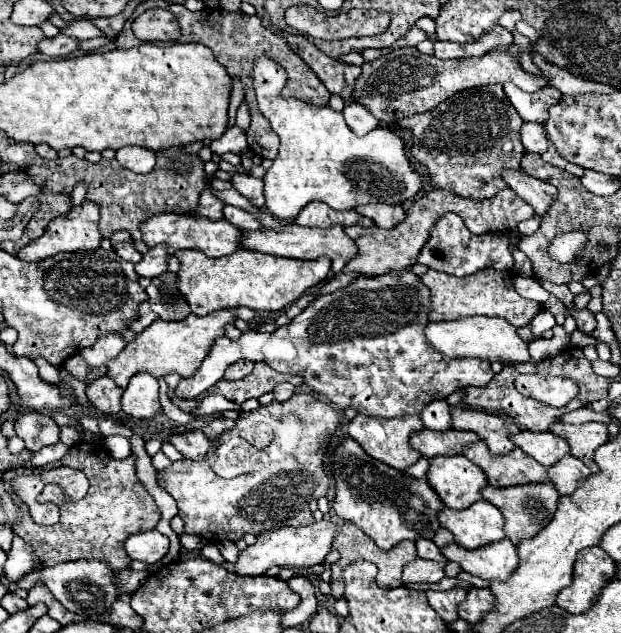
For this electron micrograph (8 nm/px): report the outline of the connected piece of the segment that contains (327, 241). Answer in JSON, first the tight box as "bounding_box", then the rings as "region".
{"bounding_box":[245,223,357,273],"region":[[[295,223],[283,225],[281,231],[271,231],[271,229],[259,229],[259,231],[245,231],[245,249],[261,251],[261,253],[271,253],[279,257],[293,257],[293,259],[317,259],[321,256],[327,256],[331,259],[331,267],[335,273],[341,273],[343,267],[357,255],[355,243],[345,235],[343,227],[335,225],[329,229],[307,229]]]}

